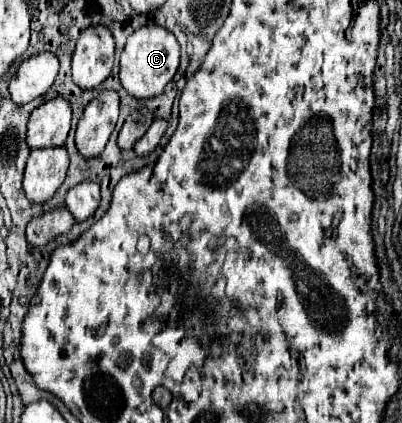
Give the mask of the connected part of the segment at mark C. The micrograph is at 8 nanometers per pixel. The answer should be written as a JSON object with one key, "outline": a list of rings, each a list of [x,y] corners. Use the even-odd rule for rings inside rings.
{"outline":[[[145,24],[137,28],[133,36],[129,36],[123,48],[119,78],[123,82],[123,88],[135,98],[153,98],[165,90],[165,86],[173,80],[177,68],[179,68],[177,38],[167,28],[161,28],[157,24]]]}

